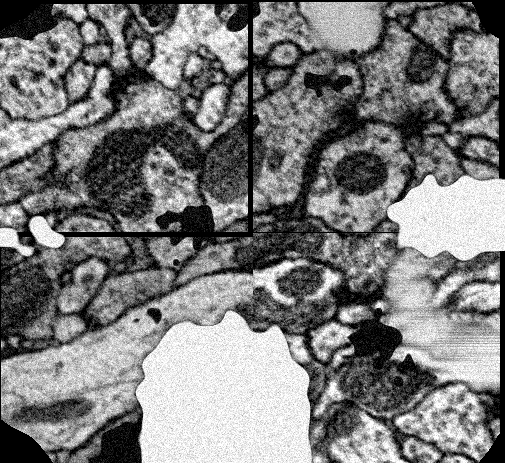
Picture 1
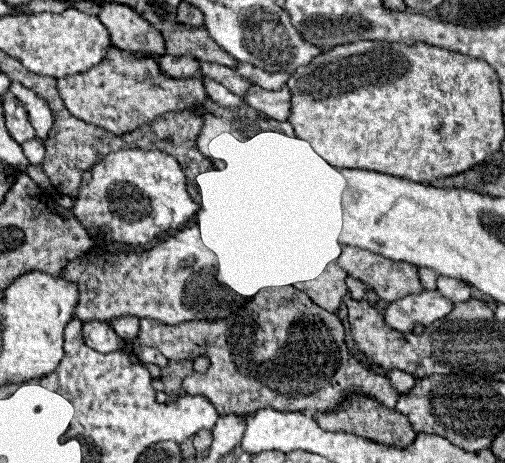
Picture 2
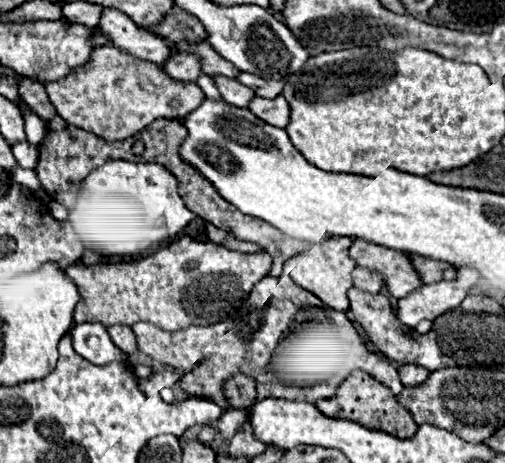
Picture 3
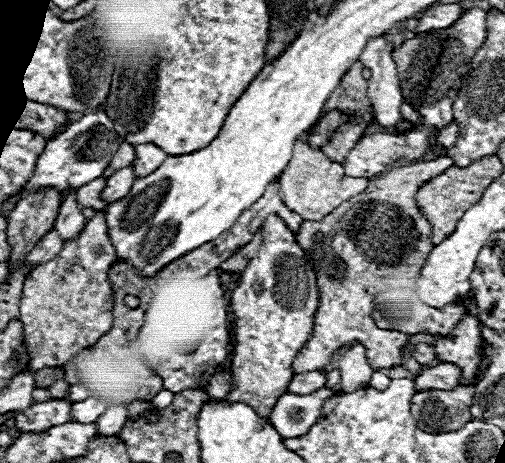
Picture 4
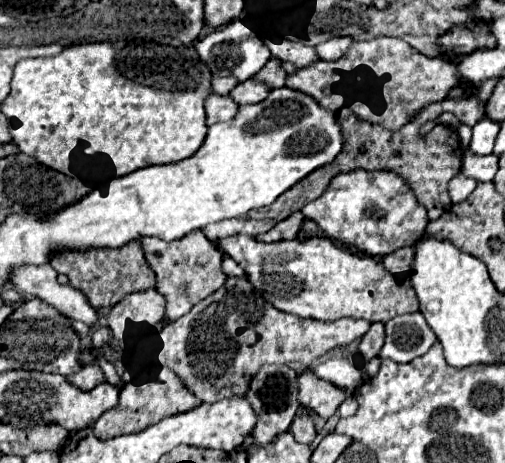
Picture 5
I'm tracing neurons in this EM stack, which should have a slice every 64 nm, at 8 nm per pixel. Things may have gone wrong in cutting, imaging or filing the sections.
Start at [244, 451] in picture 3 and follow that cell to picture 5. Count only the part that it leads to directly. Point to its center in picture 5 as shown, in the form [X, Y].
[273, 394]

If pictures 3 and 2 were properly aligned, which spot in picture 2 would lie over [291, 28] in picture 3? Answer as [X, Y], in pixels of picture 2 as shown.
[296, 22]

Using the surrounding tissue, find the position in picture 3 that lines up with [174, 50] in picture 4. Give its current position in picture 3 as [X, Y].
[388, 99]

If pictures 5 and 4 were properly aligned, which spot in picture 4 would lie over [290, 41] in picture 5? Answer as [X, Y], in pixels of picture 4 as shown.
[61, 198]

